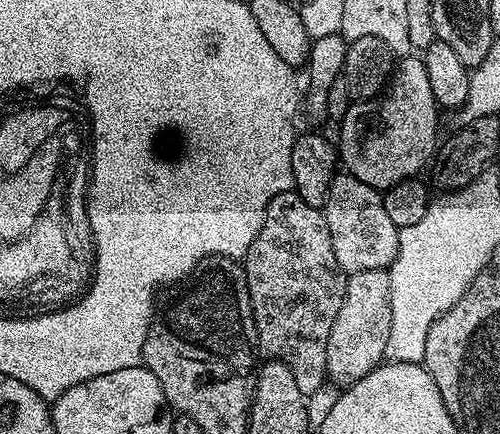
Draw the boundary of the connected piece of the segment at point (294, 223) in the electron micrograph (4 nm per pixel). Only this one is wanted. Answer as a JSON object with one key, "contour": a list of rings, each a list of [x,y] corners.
{"contour":[[[294,192],[274,198],[265,212],[261,232],[257,232],[253,244],[249,244],[247,257],[242,259],[241,265],[247,273],[258,349],[262,353],[264,350],[268,359],[285,363],[303,394],[309,396],[317,392],[317,388],[328,381],[329,332],[333,332],[333,320],[337,320],[337,312],[341,312],[348,279],[348,275],[337,264],[337,256],[333,256],[333,240],[329,236],[327,217],[323,215],[322,209],[305,204],[305,200],[301,200],[301,196]]]}

